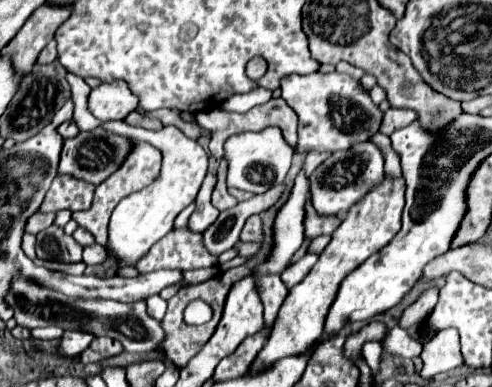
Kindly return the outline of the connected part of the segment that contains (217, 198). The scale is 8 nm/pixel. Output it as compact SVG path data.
M218 181L214 187L214 193L212 193L212 203L222 211L222 209L228 209L228 207L234 207L238 201L228 193L226 183Z

